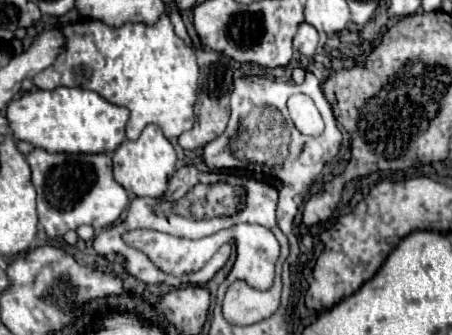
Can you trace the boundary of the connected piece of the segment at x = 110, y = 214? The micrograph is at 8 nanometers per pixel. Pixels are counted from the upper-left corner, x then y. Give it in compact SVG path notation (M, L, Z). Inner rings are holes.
M36 148L32 154L26 156L26 160L32 168L32 184L38 194L36 200L40 224L50 238L64 236L66 230L76 230L82 224L90 224L94 230L106 228L114 224L128 206L128 194L112 176L112 160L108 154L50 154L46 150Z

